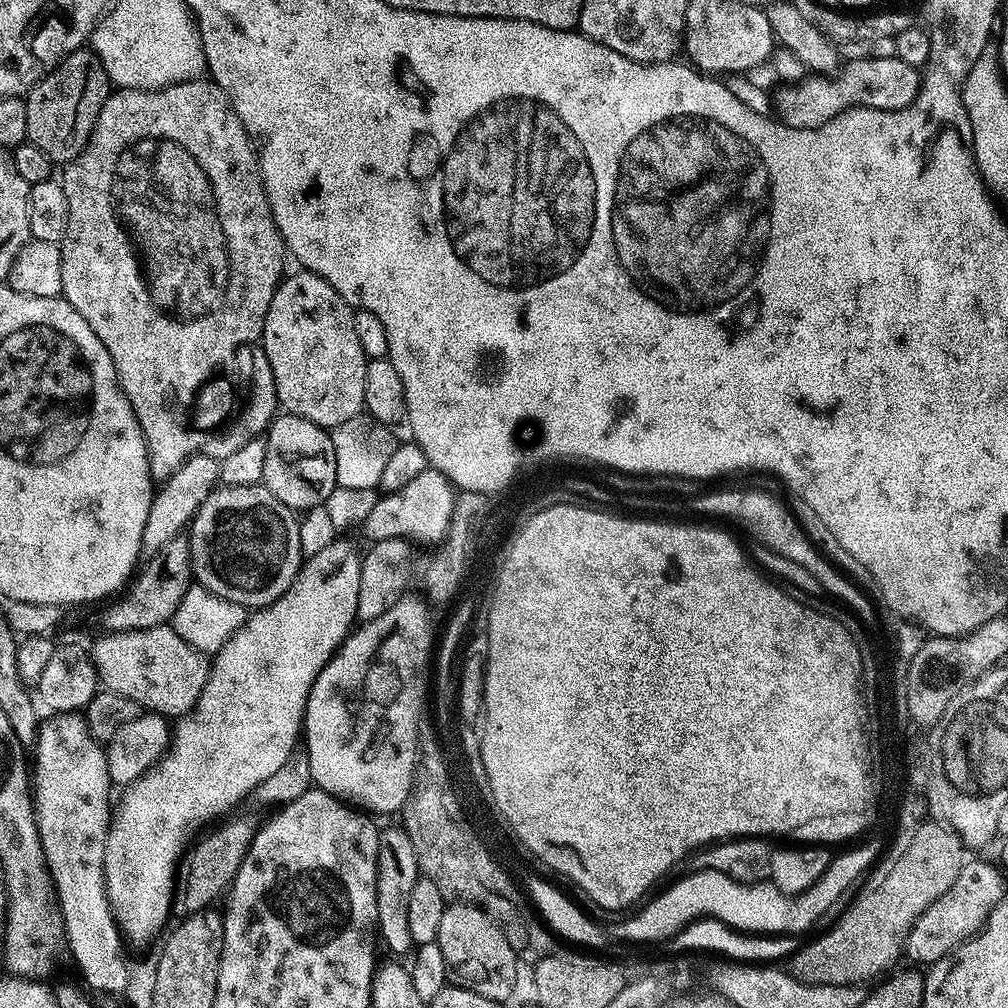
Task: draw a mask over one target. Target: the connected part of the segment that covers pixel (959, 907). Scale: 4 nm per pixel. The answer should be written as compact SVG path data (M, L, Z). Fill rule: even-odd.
M983 858L961 869L958 878L954 878L954 886L950 886L938 902L927 908L910 930L906 945L907 959L924 964L920 966L937 964L944 955L953 952L964 941L971 940L984 927L993 910L1006 898L1004 876L999 872L1001 869L993 864Z

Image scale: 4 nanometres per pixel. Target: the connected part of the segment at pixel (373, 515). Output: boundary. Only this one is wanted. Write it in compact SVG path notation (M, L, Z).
M426 468L422 474L408 483L403 490L389 493L380 499L362 521L360 530L369 543L391 539L424 540L439 543L448 531L449 518L452 516L452 503L455 493L448 479L439 469Z

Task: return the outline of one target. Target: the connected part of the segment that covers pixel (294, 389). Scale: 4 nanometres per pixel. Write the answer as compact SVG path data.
M307 270L299 271L294 273L293 276L288 277L287 275L276 285L276 293L272 296L268 312L265 313L263 318L262 347L266 358L270 362L270 370L274 374L274 386L276 387L276 398L279 407L289 416L306 418L310 422L317 424L319 428L331 430L337 428L342 422L346 422L346 418L354 418L365 411L364 391L366 390L366 366L369 359L364 355L362 346L358 342L358 334L354 330L354 309L352 305L347 304L334 290L334 286L330 286L330 282L326 282L318 274Z

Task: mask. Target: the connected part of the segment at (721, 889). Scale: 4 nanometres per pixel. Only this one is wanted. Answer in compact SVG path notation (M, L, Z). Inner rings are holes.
M693 870L659 895L660 936L669 936L676 926L681 928L686 918L689 924L702 920L702 914L696 914L700 910L716 912L716 918L722 918L722 922L740 924L740 928L788 928L788 900L780 900L780 895L772 892L772 888L740 888L739 883L724 880L724 872L721 876L704 876L699 870Z

